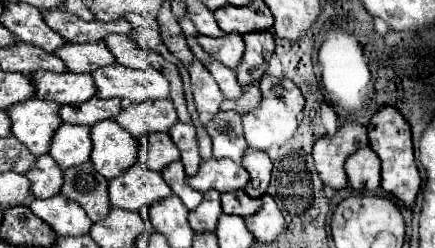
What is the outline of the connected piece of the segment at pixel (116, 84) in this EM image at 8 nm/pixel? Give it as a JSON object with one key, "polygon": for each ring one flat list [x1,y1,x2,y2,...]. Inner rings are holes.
{"polygon":[[112,64,92,72,92,78,96,82,98,96,102,98,120,98,130,100,132,104,140,104,146,98,170,98,168,80,152,66,146,70,132,70,120,64]]}

